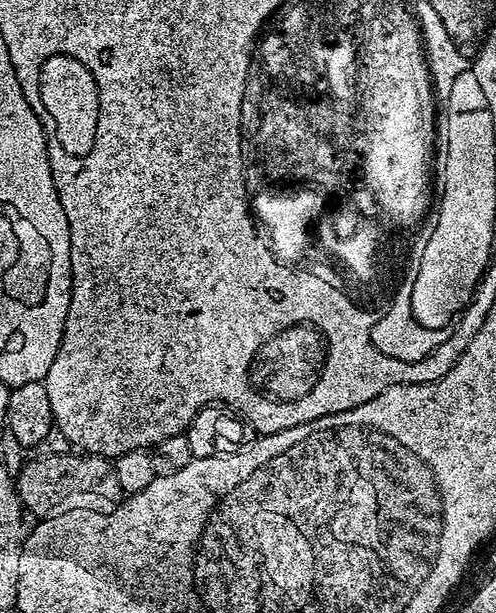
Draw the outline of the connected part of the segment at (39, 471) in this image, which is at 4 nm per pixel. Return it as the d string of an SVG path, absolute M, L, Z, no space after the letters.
M89 453L35 454L35 459L20 475L22 494L35 512L53 513L63 505L69 504L73 495L81 491L91 491L94 497L110 497L119 490L114 460L109 455L91 455Z

